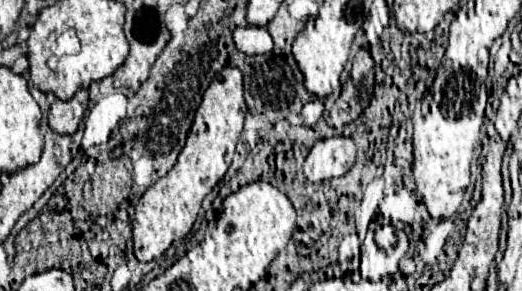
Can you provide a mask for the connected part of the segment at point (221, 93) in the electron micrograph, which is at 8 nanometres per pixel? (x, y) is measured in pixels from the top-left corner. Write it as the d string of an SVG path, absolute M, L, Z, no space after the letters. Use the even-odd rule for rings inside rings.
M223 67L203 93L203 101L195 111L193 125L177 163L165 177L151 185L135 205L135 219L131 225L135 257L139 261L161 257L173 241L183 239L191 231L203 197L219 183L231 165L239 133L243 131L245 111L241 71L237 67Z

